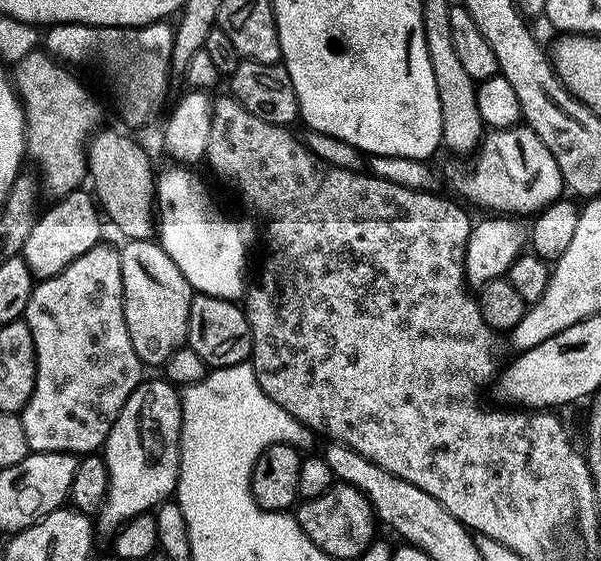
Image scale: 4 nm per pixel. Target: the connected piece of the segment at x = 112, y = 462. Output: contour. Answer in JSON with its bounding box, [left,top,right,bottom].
[99,380,181,536]

